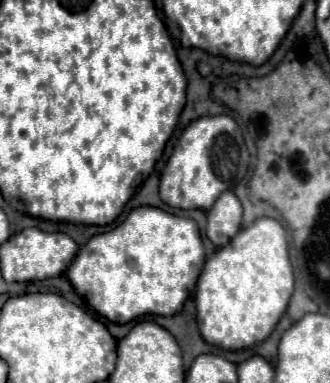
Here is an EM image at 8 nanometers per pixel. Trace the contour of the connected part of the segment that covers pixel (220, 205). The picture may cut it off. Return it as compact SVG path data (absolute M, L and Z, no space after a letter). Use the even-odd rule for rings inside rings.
M224 191L218 199L216 205L206 213L208 215L208 227L206 235L208 239L216 245L222 247L226 245L240 229L242 221L242 205L238 197L232 191Z

